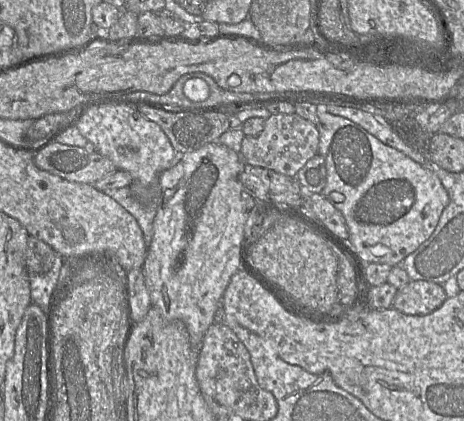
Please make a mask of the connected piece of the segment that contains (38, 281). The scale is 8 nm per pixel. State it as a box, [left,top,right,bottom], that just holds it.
[30,253,67,317]

